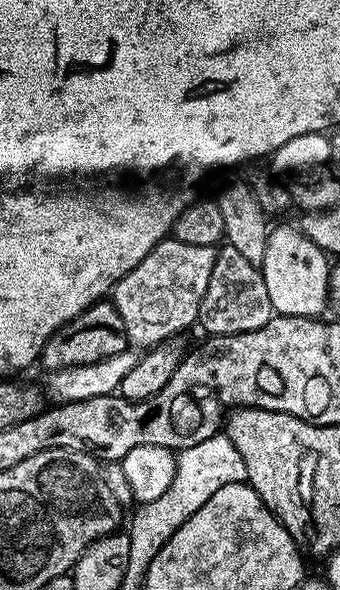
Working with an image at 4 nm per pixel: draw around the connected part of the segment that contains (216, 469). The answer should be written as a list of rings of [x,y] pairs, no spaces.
[[[225,434],[211,436],[206,438],[206,442],[198,442],[198,446],[183,449],[176,456],[176,473],[166,492],[154,498],[154,502],[137,507],[132,529],[126,532],[130,538],[130,558],[124,572],[132,572],[132,568],[148,568],[154,554],[162,550],[164,543],[204,505],[210,494],[222,490],[222,486],[243,484],[245,481],[246,463]]]

